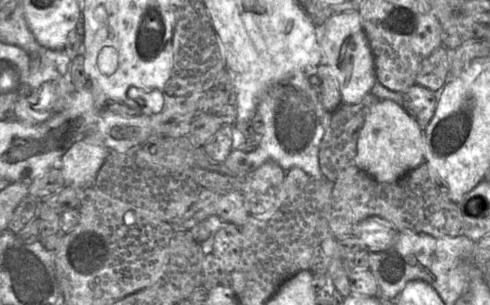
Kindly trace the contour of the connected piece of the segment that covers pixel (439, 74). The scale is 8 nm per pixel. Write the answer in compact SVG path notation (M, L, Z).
M440 46L422 61L416 84L432 92L442 89L448 79L449 67L450 52Z

